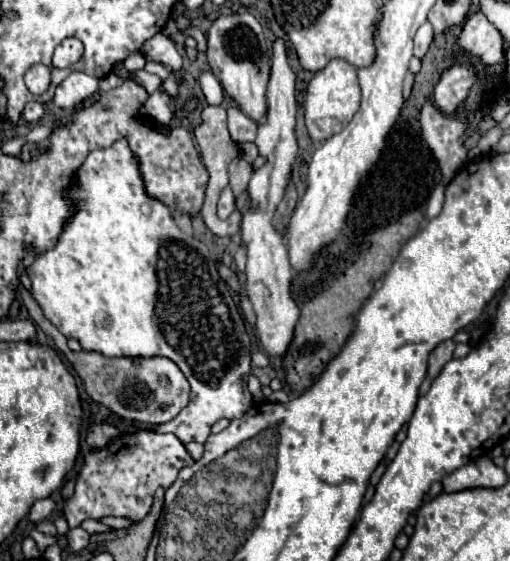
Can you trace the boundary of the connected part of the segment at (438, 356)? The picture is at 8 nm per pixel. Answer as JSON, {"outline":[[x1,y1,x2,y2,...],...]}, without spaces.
{"outline":[[452,339,440,343,432,353,430,353,430,361,428,361,428,381,432,381,434,377,438,377,440,369,452,359,452,353,454,353,454,347,456,343]]}

